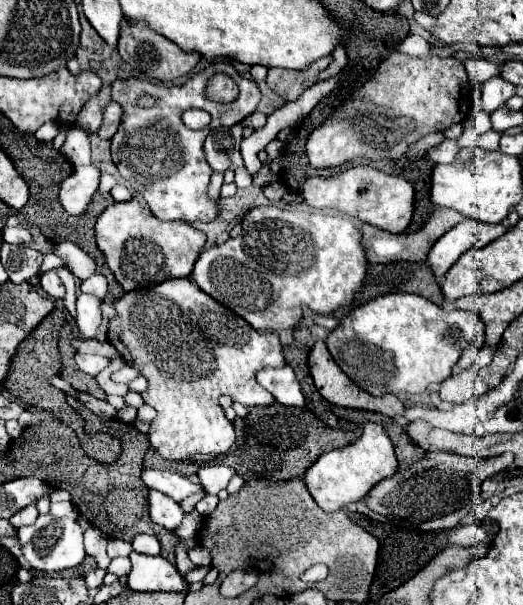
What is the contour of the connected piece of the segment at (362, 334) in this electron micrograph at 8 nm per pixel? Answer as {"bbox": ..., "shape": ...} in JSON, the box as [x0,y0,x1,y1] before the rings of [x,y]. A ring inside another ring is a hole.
{"bbox":[327,294,481,396],"shape":[[[385,294],[375,300],[355,308],[349,316],[345,316],[339,326],[327,336],[327,348],[339,368],[365,392],[373,396],[411,392],[421,394],[429,384],[441,384],[451,376],[453,366],[461,358],[463,350],[475,344],[477,324],[481,318],[469,310],[453,310],[447,312],[425,300],[419,294]]]}

